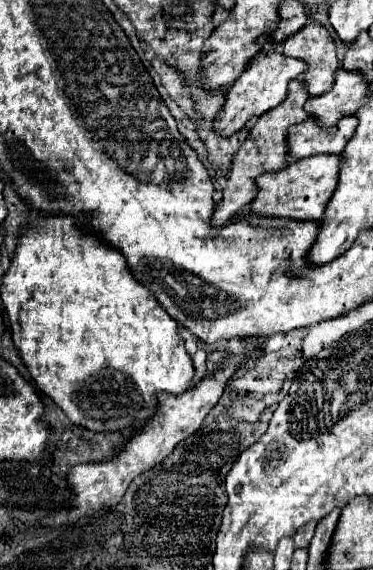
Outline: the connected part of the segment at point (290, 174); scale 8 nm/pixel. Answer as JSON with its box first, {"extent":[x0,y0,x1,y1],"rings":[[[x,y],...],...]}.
{"extent":[253,156,343,220],"rings":[[[311,156],[289,164],[279,172],[267,172],[257,178],[257,198],[253,200],[253,212],[259,216],[287,216],[295,220],[321,220],[329,196],[333,196],[339,184],[339,168],[343,156]]]}

